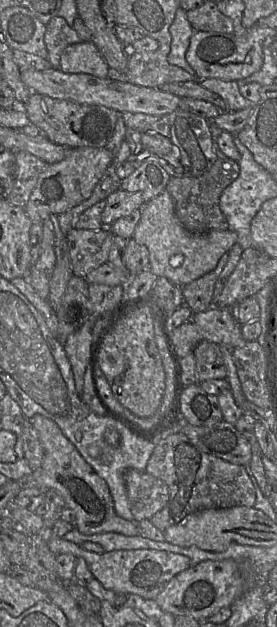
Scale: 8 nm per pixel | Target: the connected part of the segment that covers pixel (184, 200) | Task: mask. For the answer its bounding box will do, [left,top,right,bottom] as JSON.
[166,122,239,234]

